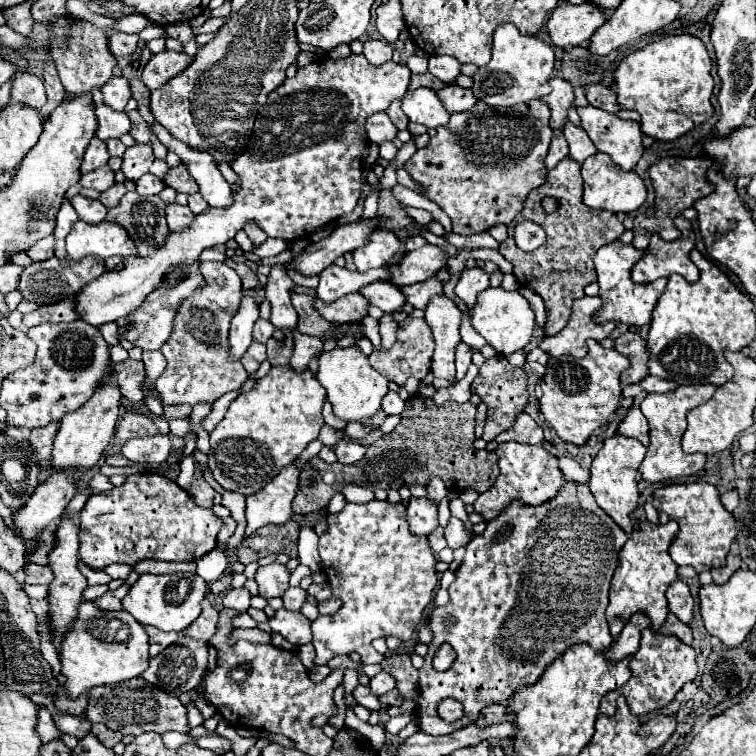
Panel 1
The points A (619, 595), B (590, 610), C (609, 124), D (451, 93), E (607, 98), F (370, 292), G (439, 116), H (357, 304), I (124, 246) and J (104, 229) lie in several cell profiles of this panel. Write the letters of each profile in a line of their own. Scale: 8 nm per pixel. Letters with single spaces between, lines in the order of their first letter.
A
B
C
D
E
F
G
H
I J

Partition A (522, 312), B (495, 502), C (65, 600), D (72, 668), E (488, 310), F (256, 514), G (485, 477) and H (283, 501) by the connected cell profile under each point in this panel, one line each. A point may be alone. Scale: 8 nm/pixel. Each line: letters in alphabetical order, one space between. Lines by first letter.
A E
B
C
D
F H
G

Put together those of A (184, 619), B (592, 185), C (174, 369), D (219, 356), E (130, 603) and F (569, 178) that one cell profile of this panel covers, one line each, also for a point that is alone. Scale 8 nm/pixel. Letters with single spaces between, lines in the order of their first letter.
A E
B
C D
F

